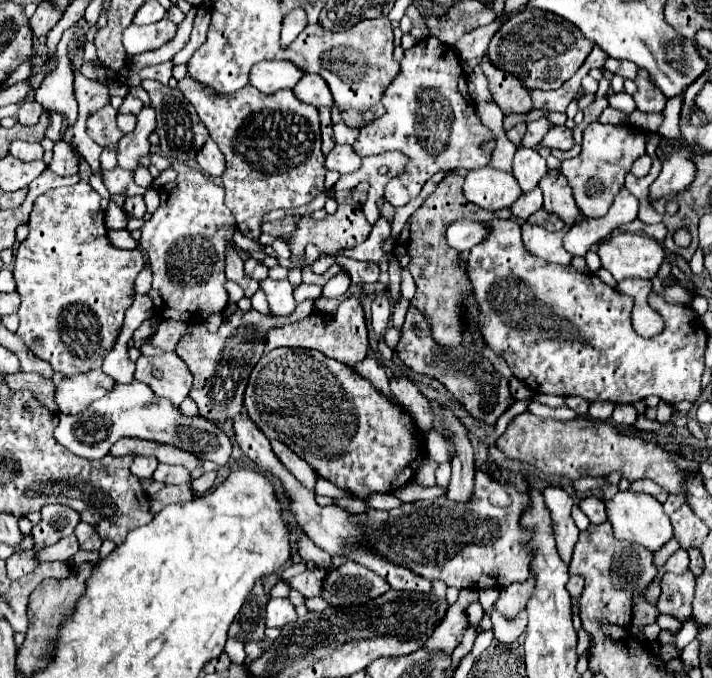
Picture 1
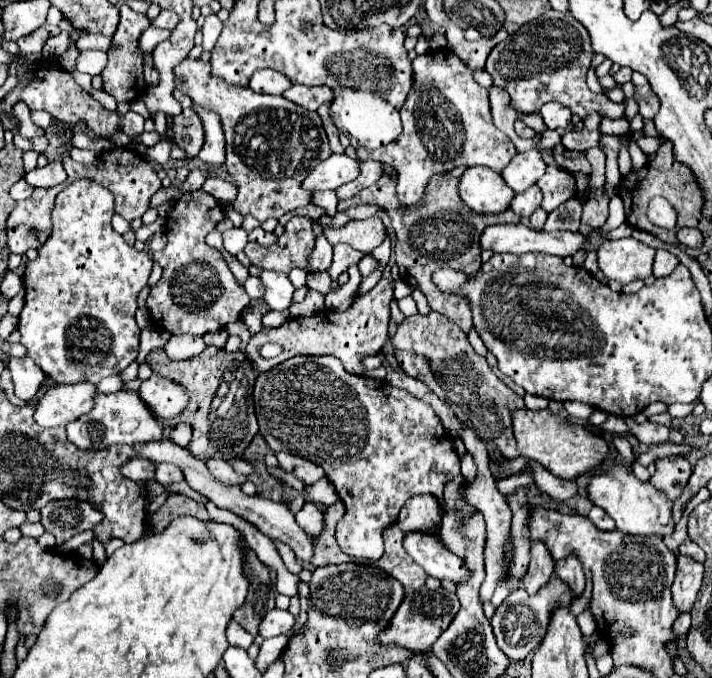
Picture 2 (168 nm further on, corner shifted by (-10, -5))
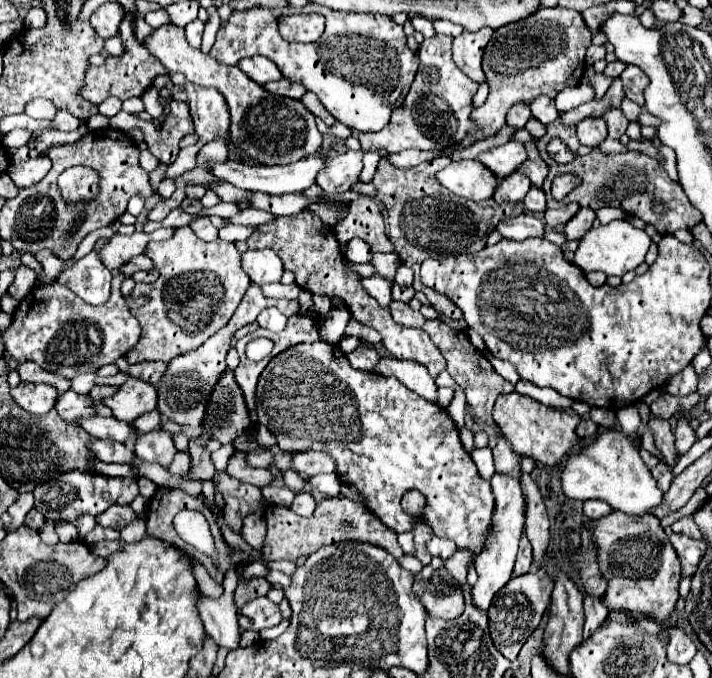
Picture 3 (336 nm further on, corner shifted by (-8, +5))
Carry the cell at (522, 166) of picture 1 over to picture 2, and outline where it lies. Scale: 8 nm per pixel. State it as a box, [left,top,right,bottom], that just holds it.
[502,149,546,193]

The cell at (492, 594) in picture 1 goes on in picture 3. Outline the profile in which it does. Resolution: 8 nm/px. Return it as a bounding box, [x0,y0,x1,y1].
[472,471,524,611]

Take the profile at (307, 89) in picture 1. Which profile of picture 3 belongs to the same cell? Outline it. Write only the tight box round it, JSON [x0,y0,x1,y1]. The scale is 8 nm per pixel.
[262,79,306,99]

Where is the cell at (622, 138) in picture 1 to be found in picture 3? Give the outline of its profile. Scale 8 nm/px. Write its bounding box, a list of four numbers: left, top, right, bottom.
[564,209,596,241]

